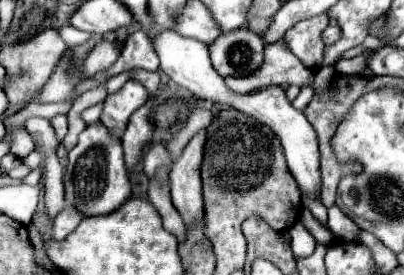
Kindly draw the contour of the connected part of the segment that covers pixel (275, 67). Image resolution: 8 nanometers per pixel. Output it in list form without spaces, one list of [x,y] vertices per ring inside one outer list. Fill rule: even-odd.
[[[286,41],[266,45],[266,61],[254,77],[228,77],[226,83],[232,83],[234,93],[250,93],[268,85],[296,85],[306,87],[314,83],[314,71],[304,67],[288,49]]]

